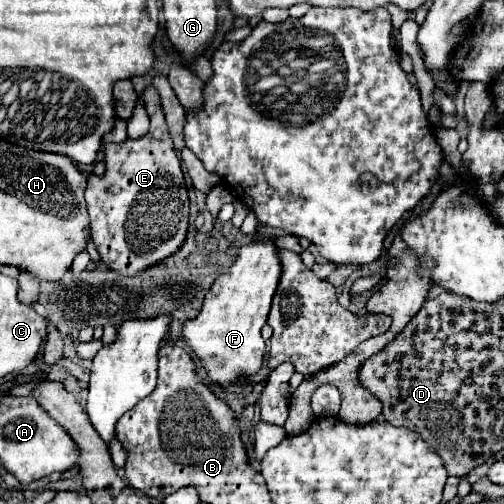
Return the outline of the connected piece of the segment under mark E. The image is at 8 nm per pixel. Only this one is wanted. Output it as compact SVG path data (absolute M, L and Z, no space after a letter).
M148 86L142 98L148 116L152 116L150 132L140 140L128 138L124 144L106 144L108 170L104 176L90 176L86 186L92 240L104 264L120 276L136 276L176 254L186 240L190 222L188 188L164 120L160 94Z

